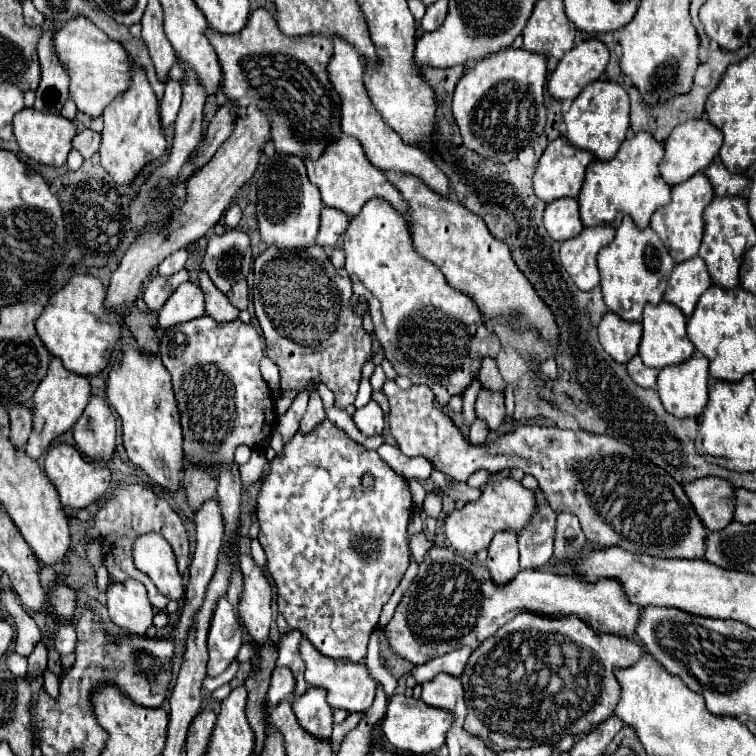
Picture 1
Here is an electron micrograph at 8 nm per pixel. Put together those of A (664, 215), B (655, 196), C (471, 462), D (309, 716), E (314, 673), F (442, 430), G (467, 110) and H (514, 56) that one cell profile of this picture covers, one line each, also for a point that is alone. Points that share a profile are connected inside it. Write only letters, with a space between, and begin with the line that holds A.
A
B
C F
D
E
G H

